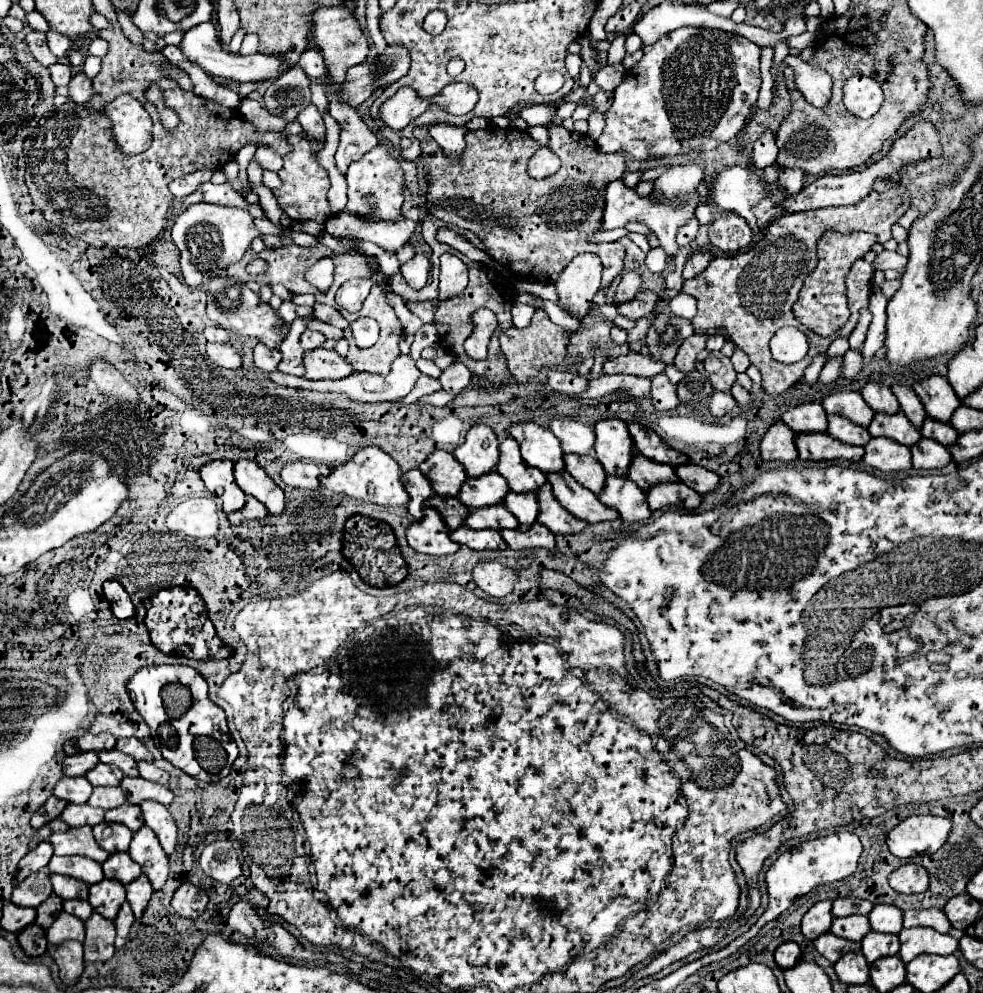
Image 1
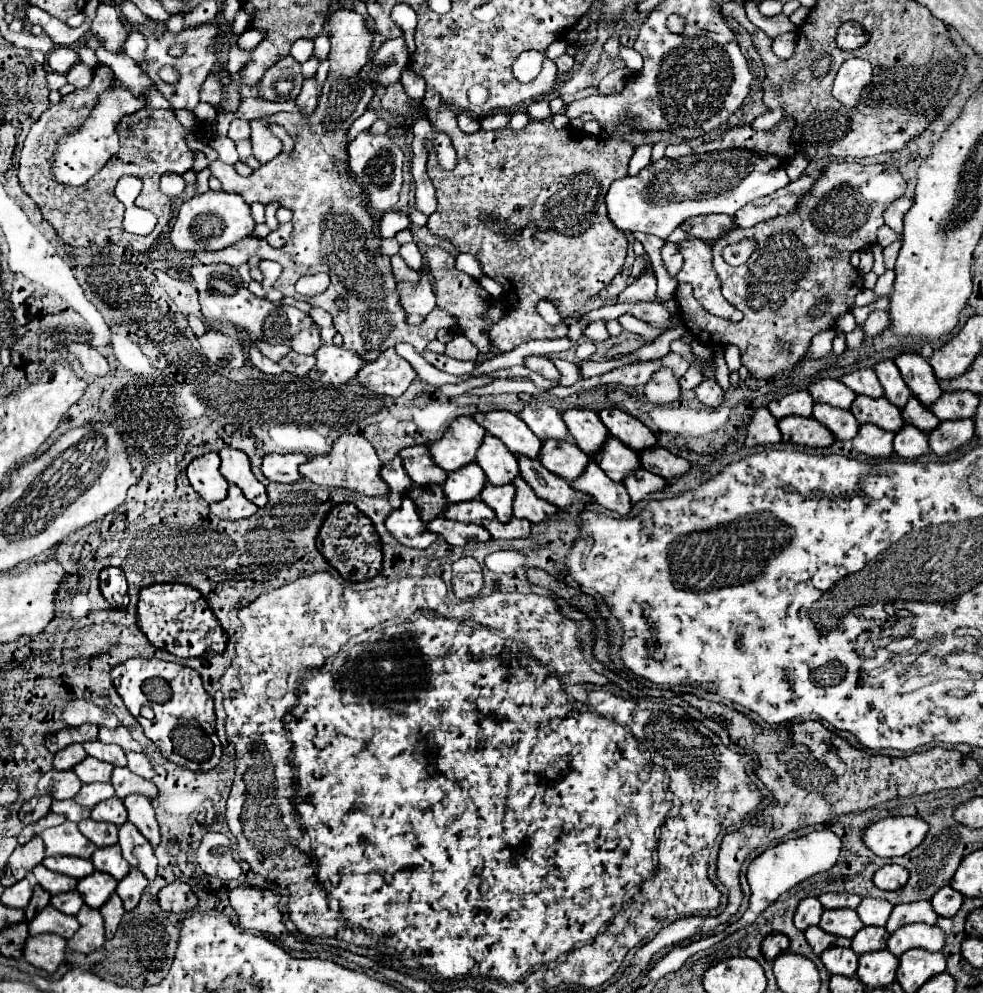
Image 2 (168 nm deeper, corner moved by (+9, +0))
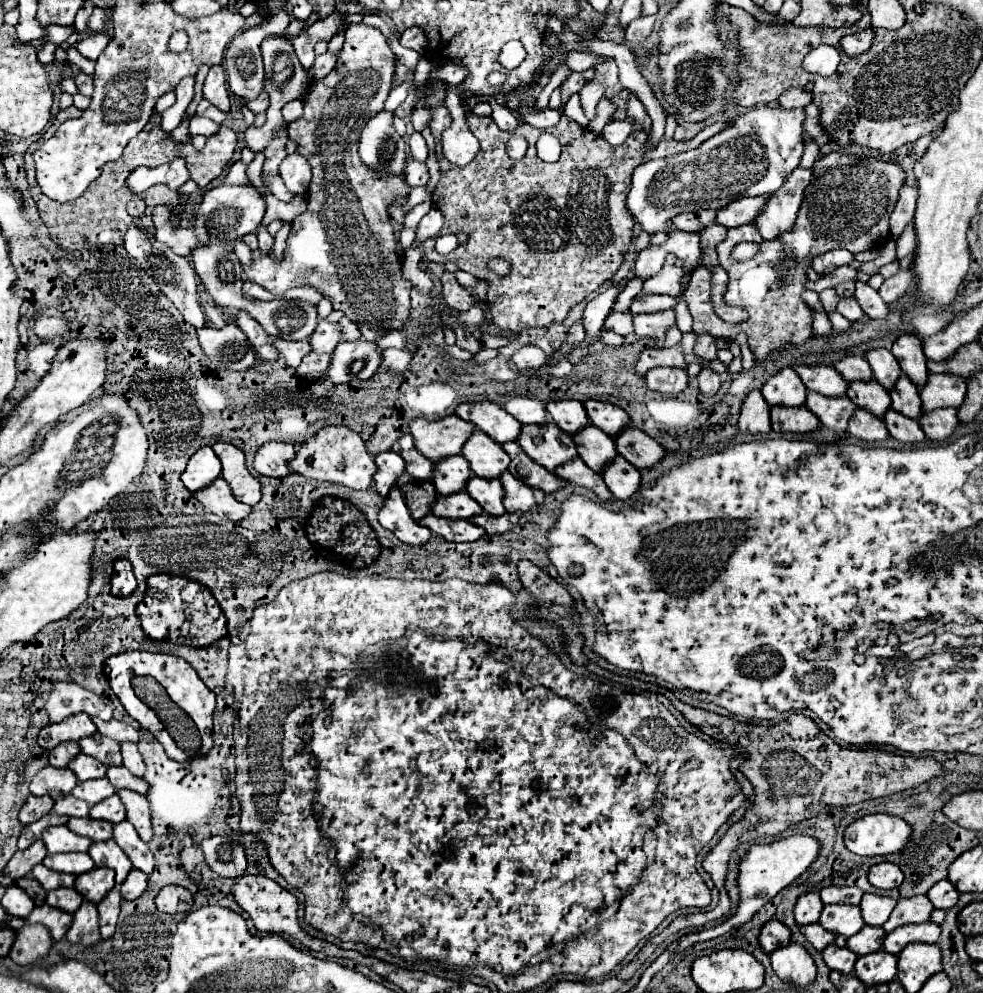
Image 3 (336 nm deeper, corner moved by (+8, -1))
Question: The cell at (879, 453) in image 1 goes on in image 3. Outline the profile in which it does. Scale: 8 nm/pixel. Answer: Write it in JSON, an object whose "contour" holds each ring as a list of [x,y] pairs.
{"contour":[[[865,408],[855,410],[855,414],[851,416],[851,420],[847,424],[847,432],[851,436],[857,436],[857,438],[865,440],[865,442],[881,442],[881,440],[889,438],[887,428],[883,426],[883,420],[875,418]]]}

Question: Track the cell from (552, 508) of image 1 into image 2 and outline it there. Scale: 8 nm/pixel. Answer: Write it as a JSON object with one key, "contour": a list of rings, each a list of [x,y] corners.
{"contour":[[[522,477],[514,479],[514,487],[516,487],[516,499],[514,499],[514,517],[518,519],[528,519],[530,523],[542,523],[546,519],[550,519],[552,515],[558,513],[556,505],[542,501],[532,487],[522,481]]]}

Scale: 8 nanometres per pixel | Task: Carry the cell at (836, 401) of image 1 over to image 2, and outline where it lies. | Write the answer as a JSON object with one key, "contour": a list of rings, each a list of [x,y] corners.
{"contour":[[[820,379],[814,385],[810,385],[808,391],[816,403],[826,403],[826,405],[846,409],[846,411],[850,409],[850,405],[856,399],[854,391],[836,379]]]}

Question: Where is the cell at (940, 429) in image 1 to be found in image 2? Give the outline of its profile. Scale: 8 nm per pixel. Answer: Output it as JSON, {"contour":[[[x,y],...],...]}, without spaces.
{"contour":[[[914,397],[902,409],[902,417],[904,417],[904,421],[908,425],[914,425],[922,433],[932,433],[940,425],[938,417],[934,417],[932,411],[928,411],[926,407],[922,407],[922,403],[918,399],[914,399]]]}

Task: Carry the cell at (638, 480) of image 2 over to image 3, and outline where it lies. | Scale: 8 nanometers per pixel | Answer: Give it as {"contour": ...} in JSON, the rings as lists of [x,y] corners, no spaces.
{"contour":[[[617,456],[615,462],[609,462],[601,474],[605,474],[607,488],[619,500],[627,500],[639,488],[641,482],[639,470],[621,456]]]}

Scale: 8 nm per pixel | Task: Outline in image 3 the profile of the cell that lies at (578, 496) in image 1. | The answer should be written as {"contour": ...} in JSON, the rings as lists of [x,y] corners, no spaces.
{"contour":[[[505,442],[501,448],[511,458],[509,472],[513,476],[517,476],[521,482],[525,482],[527,486],[539,488],[545,494],[551,494],[551,492],[555,492],[555,490],[559,490],[559,488],[563,488],[567,484],[565,480],[561,480],[559,476],[555,476],[553,472],[545,470],[543,466],[539,466],[537,462],[533,462],[531,458],[527,458],[527,454],[523,454],[523,450],[519,450],[517,442]]]}

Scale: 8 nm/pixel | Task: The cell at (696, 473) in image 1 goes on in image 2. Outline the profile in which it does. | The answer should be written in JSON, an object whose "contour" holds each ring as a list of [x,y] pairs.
{"contour":[[[662,447],[640,453],[640,461],[642,461],[644,469],[648,469],[650,473],[656,473],[664,479],[678,479],[692,469],[692,465],[686,459],[672,455],[670,451],[666,451]]]}

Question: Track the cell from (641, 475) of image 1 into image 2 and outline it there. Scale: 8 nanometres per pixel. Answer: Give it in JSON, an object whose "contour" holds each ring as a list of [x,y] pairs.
{"contour":[[[614,437],[606,439],[602,453],[598,453],[598,457],[594,457],[594,461],[602,467],[602,471],[612,481],[618,481],[618,483],[622,483],[630,473],[642,469],[642,461],[640,461],[638,453],[634,453],[630,447],[622,445]]]}

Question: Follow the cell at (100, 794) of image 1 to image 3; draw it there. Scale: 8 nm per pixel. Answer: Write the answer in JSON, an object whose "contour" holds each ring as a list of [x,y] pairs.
{"contour":[[[99,778],[99,780],[85,780],[85,782],[79,782],[71,794],[75,798],[81,798],[85,800],[89,806],[95,806],[97,802],[109,798],[115,794],[115,788],[111,786],[111,782],[107,778]]]}

